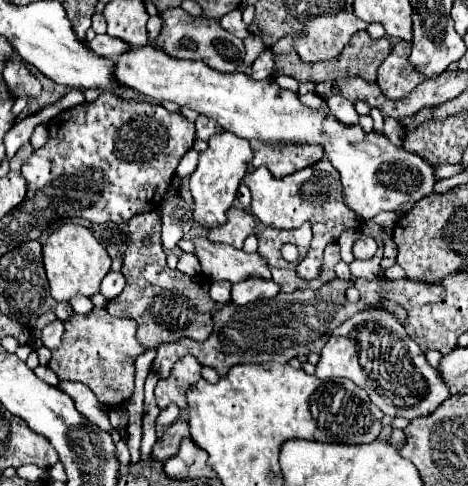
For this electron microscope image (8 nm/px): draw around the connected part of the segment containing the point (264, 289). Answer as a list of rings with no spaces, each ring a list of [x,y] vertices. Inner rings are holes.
[[[252,276],[250,280],[240,280],[238,284],[232,284],[232,302],[248,304],[258,298],[274,298],[278,292],[280,288],[272,280],[262,280],[258,276]]]

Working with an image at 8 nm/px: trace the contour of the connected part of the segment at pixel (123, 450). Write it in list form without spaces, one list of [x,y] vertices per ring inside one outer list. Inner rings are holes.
[[[116,434],[114,444],[116,444],[116,458],[118,458],[118,464],[120,464],[120,466],[126,466],[126,464],[130,462],[130,454],[128,454],[128,446],[126,446],[126,442]]]

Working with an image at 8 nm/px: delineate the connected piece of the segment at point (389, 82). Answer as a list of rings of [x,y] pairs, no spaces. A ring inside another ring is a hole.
[[[396,42],[392,46],[392,52],[378,68],[378,86],[382,94],[390,100],[400,100],[406,94],[410,94],[422,80],[426,80],[420,72],[416,72],[408,64],[410,54],[410,42]]]

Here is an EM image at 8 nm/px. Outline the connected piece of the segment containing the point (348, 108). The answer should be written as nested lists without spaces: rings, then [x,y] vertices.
[[[330,96],[328,98],[328,108],[340,124],[358,124],[358,112],[354,110],[354,106],[346,98]]]

